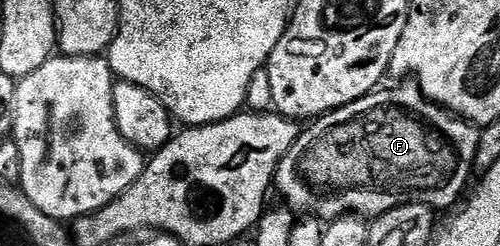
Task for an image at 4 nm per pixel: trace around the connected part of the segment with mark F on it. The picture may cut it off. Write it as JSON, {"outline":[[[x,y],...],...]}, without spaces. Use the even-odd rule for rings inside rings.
{"outline":[[[413,82],[403,83],[406,83],[403,87],[394,87],[391,91],[375,89],[348,105],[320,115],[307,126],[310,127],[307,131],[305,128],[299,134],[274,175],[274,187],[291,212],[309,213],[323,221],[333,221],[351,213],[377,217],[405,203],[423,203],[426,207],[441,209],[463,198],[474,168],[479,128],[427,99]]]}

